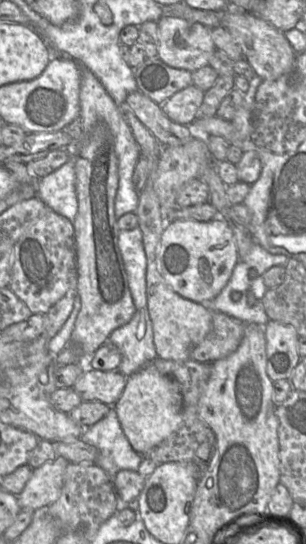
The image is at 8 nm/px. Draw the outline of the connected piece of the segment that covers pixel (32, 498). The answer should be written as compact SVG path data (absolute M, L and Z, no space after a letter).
M56 456L42 466L33 469L22 492L17 496L21 509L47 508L61 494L65 470L69 461Z

